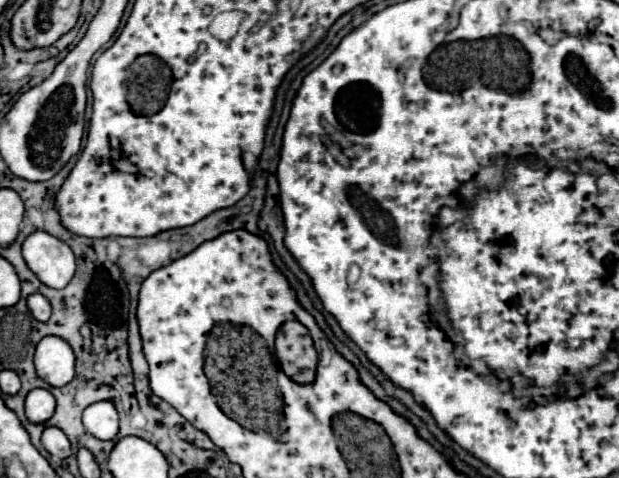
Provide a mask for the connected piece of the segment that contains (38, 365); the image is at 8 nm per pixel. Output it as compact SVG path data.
M45 336L37 344L35 370L49 386L61 388L75 376L75 356L69 344L57 336Z

